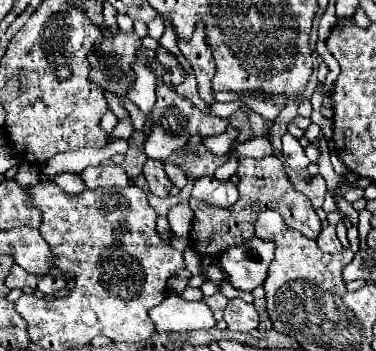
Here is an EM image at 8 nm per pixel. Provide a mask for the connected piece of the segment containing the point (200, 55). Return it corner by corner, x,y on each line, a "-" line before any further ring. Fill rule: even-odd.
198,22
194,28
194,34
190,38
190,42
178,40
177,46
182,56
192,62
190,68
196,76
198,82
198,94
200,98
204,98
206,104
214,104
214,92
212,92
212,78
216,72
216,64
212,58
212,50
206,44
206,32
204,32
204,24

